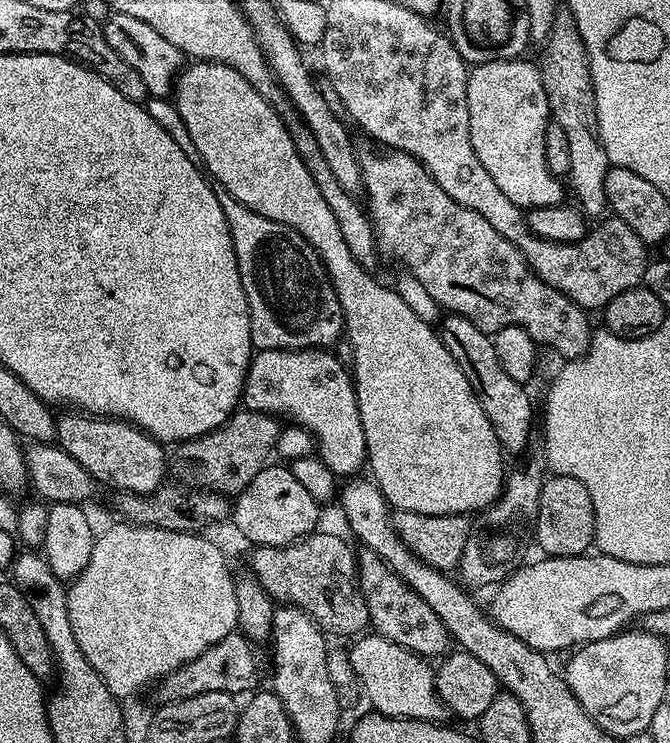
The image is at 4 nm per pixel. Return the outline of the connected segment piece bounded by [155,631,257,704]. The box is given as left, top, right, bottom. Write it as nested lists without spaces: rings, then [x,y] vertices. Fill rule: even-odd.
[[[239,631],[230,633],[222,642],[211,644],[201,656],[183,664],[155,685],[157,701],[169,704],[182,698],[194,698],[203,692],[248,694],[257,687],[256,652],[253,641]],[[253,687],[253,688],[252,688]],[[252,688],[252,689],[251,689]]]

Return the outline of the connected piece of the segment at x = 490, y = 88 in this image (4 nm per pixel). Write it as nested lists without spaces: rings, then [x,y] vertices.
[[[528,58],[495,60],[475,65],[468,74],[466,102],[470,110],[470,142],[474,146],[474,154],[478,154],[478,162],[486,166],[486,174],[494,178],[498,190],[502,190],[510,202],[525,210],[561,203],[566,196],[565,185],[561,177],[550,174],[546,166],[544,135],[550,123],[550,113],[539,67],[535,63],[532,65]]]

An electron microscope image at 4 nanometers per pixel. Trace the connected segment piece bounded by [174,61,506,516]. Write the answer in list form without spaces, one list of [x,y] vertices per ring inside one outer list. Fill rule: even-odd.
[[[189,63],[176,79],[174,103],[211,179],[229,190],[247,209],[294,229],[323,262],[339,296],[346,338],[352,346],[352,377],[368,447],[366,464],[369,469],[372,467],[371,479],[384,499],[401,512],[431,516],[468,516],[491,508],[504,491],[506,456],[494,434],[494,426],[490,426],[490,418],[486,418],[486,410],[482,410],[473,387],[446,350],[435,327],[423,322],[393,287],[382,286],[373,273],[353,258],[337,219],[297,154],[281,116],[242,74],[224,63]]]

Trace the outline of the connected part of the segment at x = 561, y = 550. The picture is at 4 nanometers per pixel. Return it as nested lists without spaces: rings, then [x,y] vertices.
[[[549,475],[538,498],[535,547],[540,547],[545,557],[583,556],[593,547],[595,539],[594,502],[590,502],[590,490],[586,490],[578,478]]]

